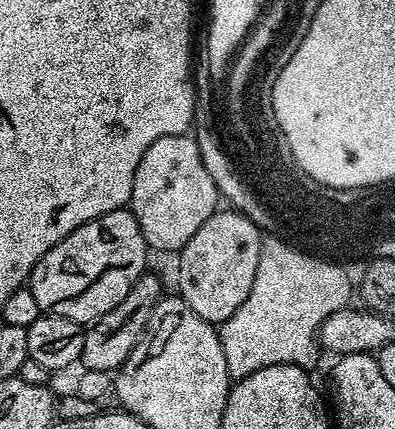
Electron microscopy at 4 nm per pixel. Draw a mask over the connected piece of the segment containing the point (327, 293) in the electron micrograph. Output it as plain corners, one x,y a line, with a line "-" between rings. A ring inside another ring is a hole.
257,259
257,276
253,278
253,287
249,287
249,295
245,295
245,303
241,303
241,307
237,307
237,311
233,311
233,315
229,315
229,319
222,322
218,326
219,338
221,339
221,347
225,351
225,363
227,364
227,370
229,375
233,379
240,377
248,377
253,375
253,371
261,371
261,367
273,367
274,365
299,365
302,369
310,370
311,364
318,359
319,353
321,354
321,346
318,339
318,331
325,323
325,319
329,319
329,315
333,315
333,311
344,308
348,304
347,301
353,297
353,281
347,278
348,270
341,265
338,269
333,268
333,275
331,273
307,273
305,277
301,273
293,273
293,275
287,275
287,273
265,273
265,259

